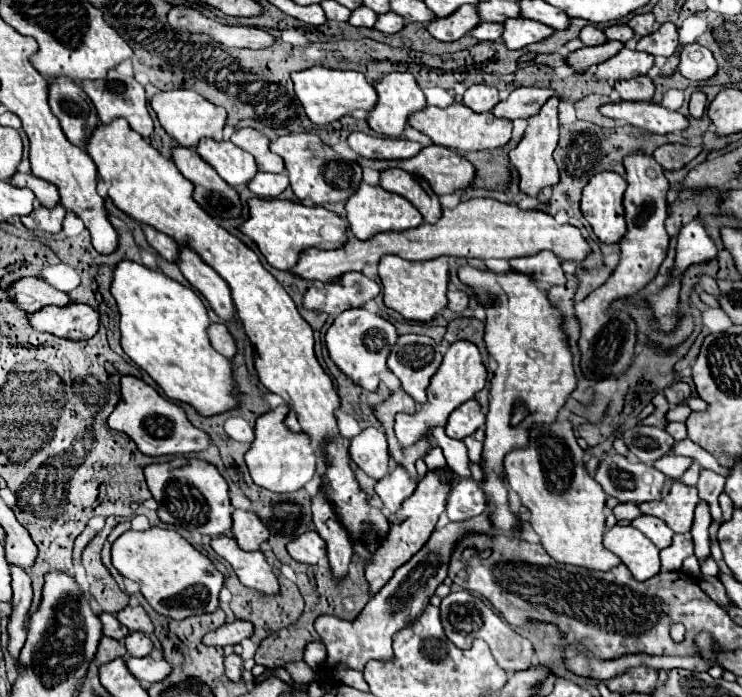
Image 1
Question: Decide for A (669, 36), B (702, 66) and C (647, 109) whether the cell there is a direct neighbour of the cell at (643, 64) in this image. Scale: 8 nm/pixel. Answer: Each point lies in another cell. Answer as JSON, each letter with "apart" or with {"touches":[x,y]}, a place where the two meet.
{"A":{"touches":[645,52]},"B":"apart","C":"apart"}

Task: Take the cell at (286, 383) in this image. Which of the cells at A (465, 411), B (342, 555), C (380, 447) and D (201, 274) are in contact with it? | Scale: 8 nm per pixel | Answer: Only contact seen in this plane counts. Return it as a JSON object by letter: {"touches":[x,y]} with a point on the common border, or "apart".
{"A":"apart","B":{"touches":[336,518]},"C":{"touches":[351,455]},"D":{"touches":[217,272]}}

